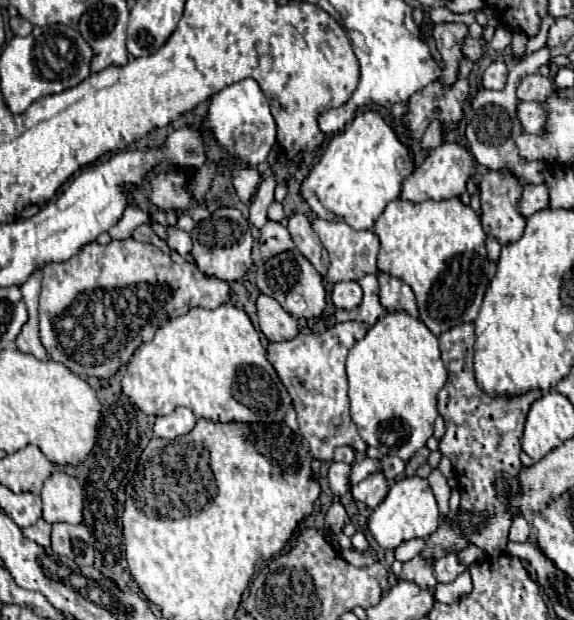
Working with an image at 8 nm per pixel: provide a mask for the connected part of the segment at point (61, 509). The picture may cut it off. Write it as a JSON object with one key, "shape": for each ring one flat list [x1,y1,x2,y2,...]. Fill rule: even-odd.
{"shape":[[64,471,52,473,42,487,44,521,48,523,82,523,84,489]]}

